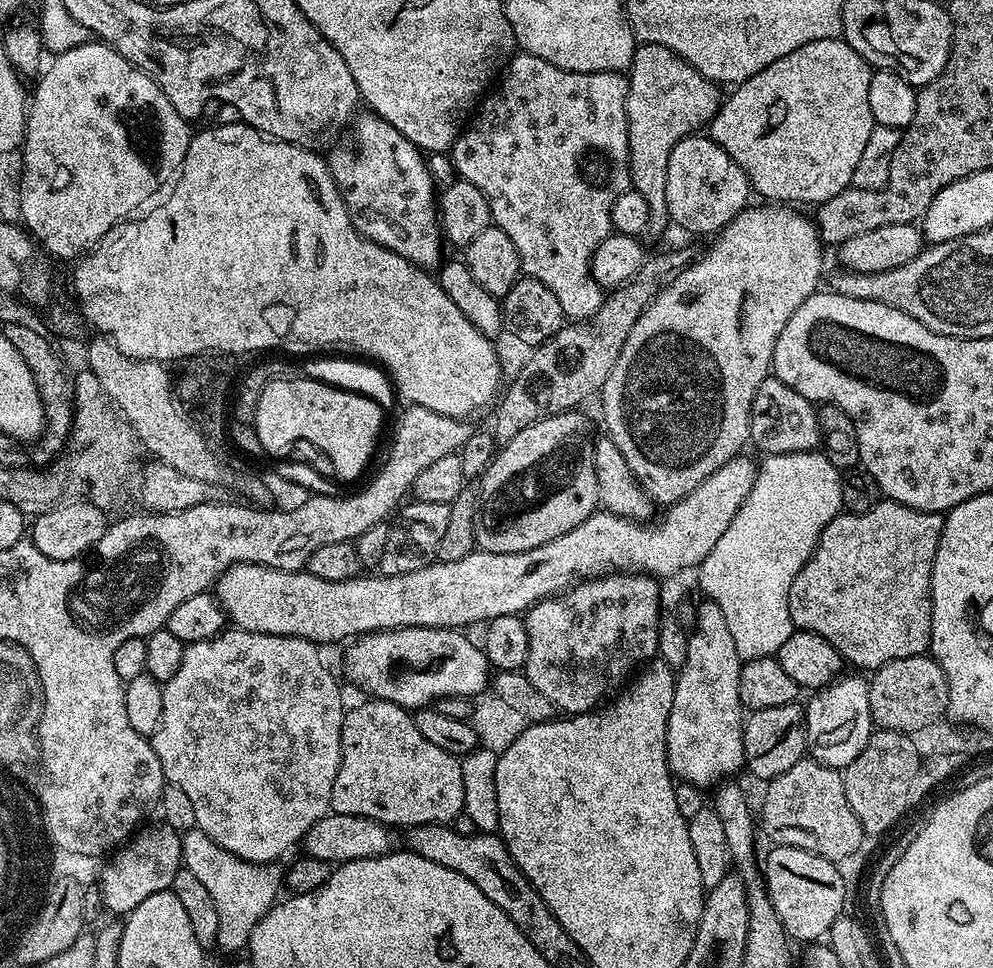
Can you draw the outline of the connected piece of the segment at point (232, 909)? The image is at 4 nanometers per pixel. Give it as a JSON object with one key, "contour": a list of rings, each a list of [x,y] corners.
{"contour":[[[201,828],[190,829],[181,835],[180,840],[183,867],[198,877],[218,909],[216,948],[224,952],[247,949],[254,926],[258,926],[260,919],[277,903],[276,891],[282,888],[281,881],[280,884],[276,881],[271,867],[252,864],[249,860],[230,854],[230,850],[222,850],[222,846],[218,846],[218,842],[209,838]]]}

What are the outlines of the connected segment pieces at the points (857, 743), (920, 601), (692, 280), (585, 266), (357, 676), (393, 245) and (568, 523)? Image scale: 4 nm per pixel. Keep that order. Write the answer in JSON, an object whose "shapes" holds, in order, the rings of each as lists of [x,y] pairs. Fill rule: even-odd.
{"shapes":[[[[841,675],[839,678],[819,689],[816,696],[806,704],[804,720],[808,723],[807,755],[820,764],[837,770],[843,770],[866,746],[872,736],[874,725],[870,714],[870,698],[868,697],[868,680],[863,675]]],[[[887,498],[881,499],[880,503],[874,505],[868,512],[844,512],[834,517],[826,526],[826,530],[822,530],[822,534],[816,543],[816,549],[812,552],[812,557],[804,563],[802,570],[790,586],[788,609],[793,625],[799,631],[813,632],[822,638],[826,638],[826,642],[830,642],[830,646],[834,646],[834,650],[838,650],[840,657],[851,667],[853,664],[856,667],[853,669],[856,670],[864,670],[860,668],[875,670],[891,660],[925,655],[932,642],[932,567],[934,566],[934,554],[938,550],[938,542],[942,538],[943,529],[944,516],[941,513],[915,512],[913,508],[908,508],[904,504]]],[[[760,202],[757,208],[752,207],[745,206],[725,228],[715,233],[713,240],[716,241],[705,250],[704,257],[701,260],[699,257],[688,267],[675,273],[670,283],[652,299],[650,306],[645,308],[638,318],[638,322],[634,322],[634,330],[630,330],[630,338],[626,338],[626,346],[622,346],[602,389],[607,435],[612,437],[614,446],[622,450],[626,466],[630,466],[636,481],[657,505],[678,503],[693,492],[706,477],[714,474],[714,470],[718,470],[728,460],[733,460],[745,451],[744,443],[747,445],[750,440],[750,414],[754,394],[758,394],[758,386],[762,386],[762,382],[769,379],[778,334],[782,334],[786,322],[790,322],[790,314],[794,314],[794,310],[798,310],[798,306],[802,306],[802,302],[806,302],[806,298],[813,296],[821,287],[820,271],[824,268],[825,249],[822,247],[815,223],[809,217],[807,220],[802,213],[795,212],[800,210],[780,202]]],[[[521,51],[519,54],[513,55],[512,59],[508,61],[506,71],[499,77],[495,88],[491,94],[483,97],[478,111],[471,117],[470,123],[461,131],[451,146],[450,157],[456,168],[457,177],[478,186],[478,190],[482,190],[482,194],[486,194],[486,202],[490,202],[492,224],[503,230],[510,238],[510,242],[514,242],[514,250],[518,250],[523,275],[542,282],[542,286],[546,286],[546,290],[553,292],[554,298],[558,298],[565,317],[569,321],[588,320],[600,309],[606,295],[605,289],[601,288],[600,283],[592,275],[592,255],[596,253],[599,244],[613,231],[612,207],[614,206],[614,198],[618,198],[618,194],[632,188],[632,175],[628,169],[627,75],[623,72],[571,72],[570,70],[562,70],[558,66],[550,66],[550,62],[546,62],[542,58]]],[[[387,628],[385,632],[367,632],[364,636],[357,636],[347,645],[348,648],[344,652],[344,676],[343,679],[353,684],[356,688],[361,688],[362,691],[368,692],[369,697],[377,700],[389,700],[394,702],[400,708],[409,710],[419,710],[425,706],[431,705],[437,700],[441,700],[443,696],[467,696],[476,698],[480,691],[487,689],[490,684],[490,665],[483,647],[479,643],[472,644],[472,640],[463,631],[454,628]]],[[[371,110],[361,111],[351,128],[352,148],[333,147],[326,159],[356,231],[378,246],[406,258],[417,268],[439,269],[442,233],[438,219],[438,188],[428,169],[425,153],[410,142],[406,134],[398,134],[390,122]]],[[[580,410],[559,412],[518,430],[478,481],[476,548],[494,554],[534,550],[586,522],[600,504],[593,443],[592,428]]]]}

